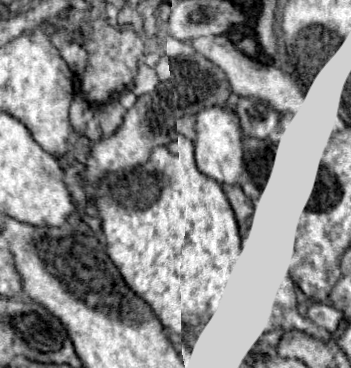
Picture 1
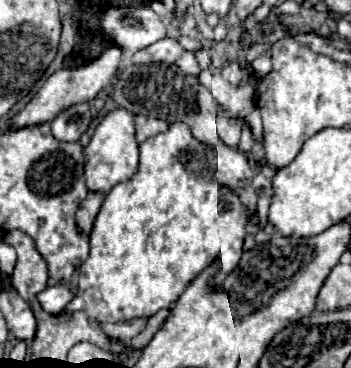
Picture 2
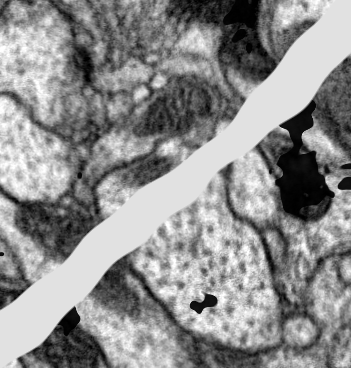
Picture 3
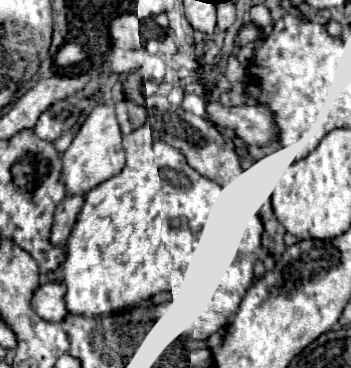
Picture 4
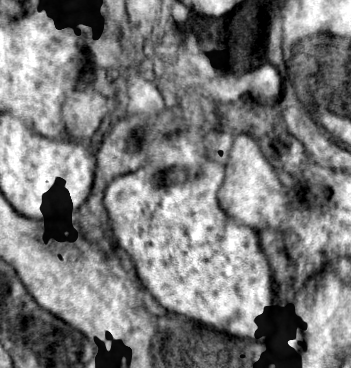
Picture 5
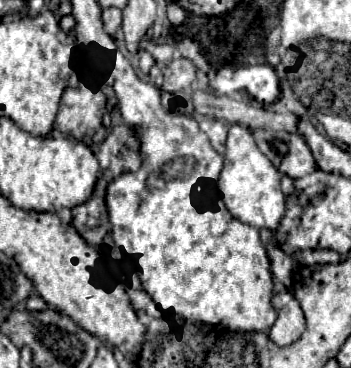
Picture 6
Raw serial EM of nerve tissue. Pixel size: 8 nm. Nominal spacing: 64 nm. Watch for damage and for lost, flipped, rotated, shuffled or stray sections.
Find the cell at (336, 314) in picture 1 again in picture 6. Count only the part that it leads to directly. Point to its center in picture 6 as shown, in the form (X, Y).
(291, 322)

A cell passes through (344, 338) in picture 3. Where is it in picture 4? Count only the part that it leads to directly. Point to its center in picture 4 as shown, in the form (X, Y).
(1, 332)

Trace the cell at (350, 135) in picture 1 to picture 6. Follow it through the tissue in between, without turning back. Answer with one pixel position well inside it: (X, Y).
(328, 211)

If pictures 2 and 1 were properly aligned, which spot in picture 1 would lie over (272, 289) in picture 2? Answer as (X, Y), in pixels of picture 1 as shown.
(66, 277)

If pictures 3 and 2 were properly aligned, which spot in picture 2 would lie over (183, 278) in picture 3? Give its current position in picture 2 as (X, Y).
(183, 241)

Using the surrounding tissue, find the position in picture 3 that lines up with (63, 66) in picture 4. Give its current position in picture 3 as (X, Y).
(260, 72)

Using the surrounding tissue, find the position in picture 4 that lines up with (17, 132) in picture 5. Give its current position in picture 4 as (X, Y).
(337, 148)

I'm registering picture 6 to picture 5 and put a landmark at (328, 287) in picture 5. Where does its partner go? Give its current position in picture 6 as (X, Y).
(323, 275)

